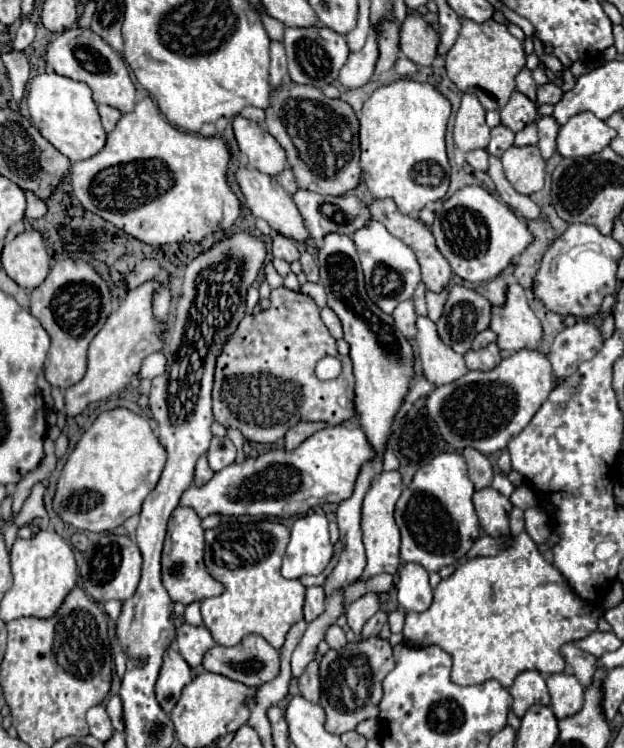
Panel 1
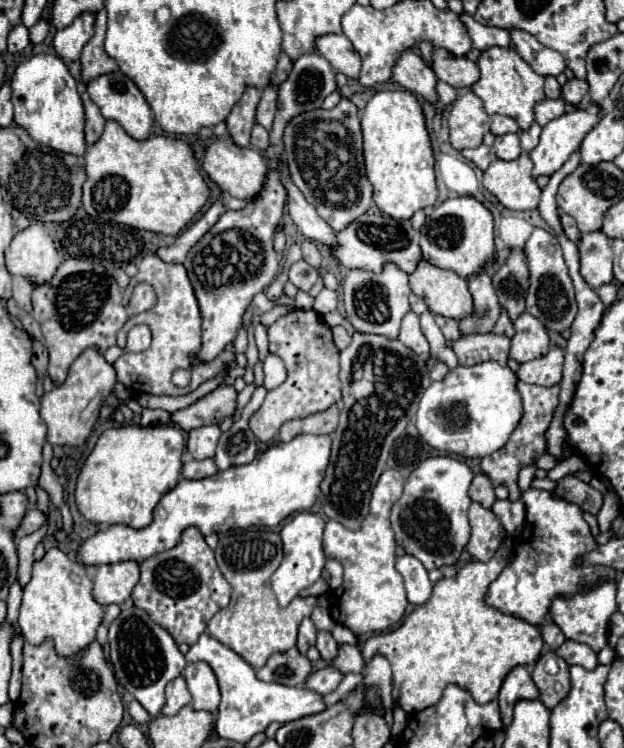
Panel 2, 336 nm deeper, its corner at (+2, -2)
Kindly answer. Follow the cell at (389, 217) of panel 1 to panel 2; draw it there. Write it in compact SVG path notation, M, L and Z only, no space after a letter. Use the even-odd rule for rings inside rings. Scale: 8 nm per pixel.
M420 259L414 273L410 273L410 289L428 303L432 313L462 319L472 311L472 295L462 277Z

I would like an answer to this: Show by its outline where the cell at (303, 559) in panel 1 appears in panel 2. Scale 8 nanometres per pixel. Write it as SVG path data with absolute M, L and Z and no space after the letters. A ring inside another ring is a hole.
M296 513L280 531L284 543L284 559L282 565L272 575L272 587L278 597L278 603L286 607L298 593L320 579L320 573L326 563L326 555L322 549L322 533L324 533L324 519L316 513Z

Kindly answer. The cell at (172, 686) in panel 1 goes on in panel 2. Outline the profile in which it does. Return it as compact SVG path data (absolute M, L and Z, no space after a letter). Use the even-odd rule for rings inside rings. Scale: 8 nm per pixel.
M180 675L166 685L166 705L162 709L162 715L176 715L188 703L190 703L190 693L184 677Z

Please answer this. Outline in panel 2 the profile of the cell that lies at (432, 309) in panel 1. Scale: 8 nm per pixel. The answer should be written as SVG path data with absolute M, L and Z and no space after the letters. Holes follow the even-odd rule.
M436 315L436 323L438 323L438 327L442 329L442 333L444 333L444 337L448 339L448 341L454 341L454 339L458 339L458 323L454 321L454 319L448 319L448 317L442 317L442 315Z

